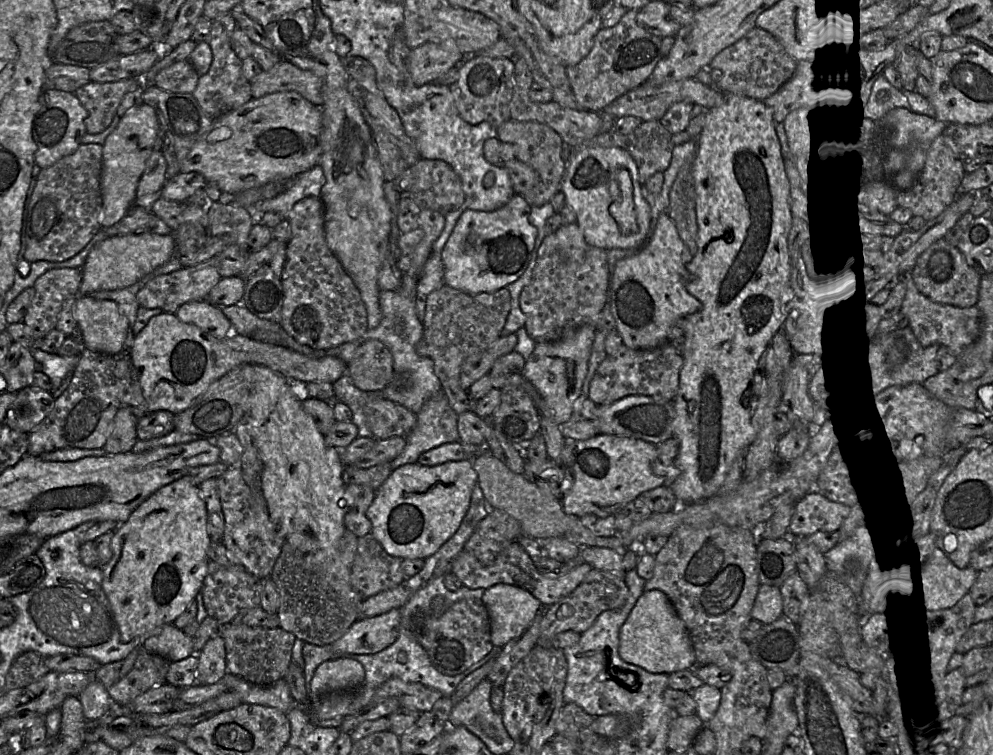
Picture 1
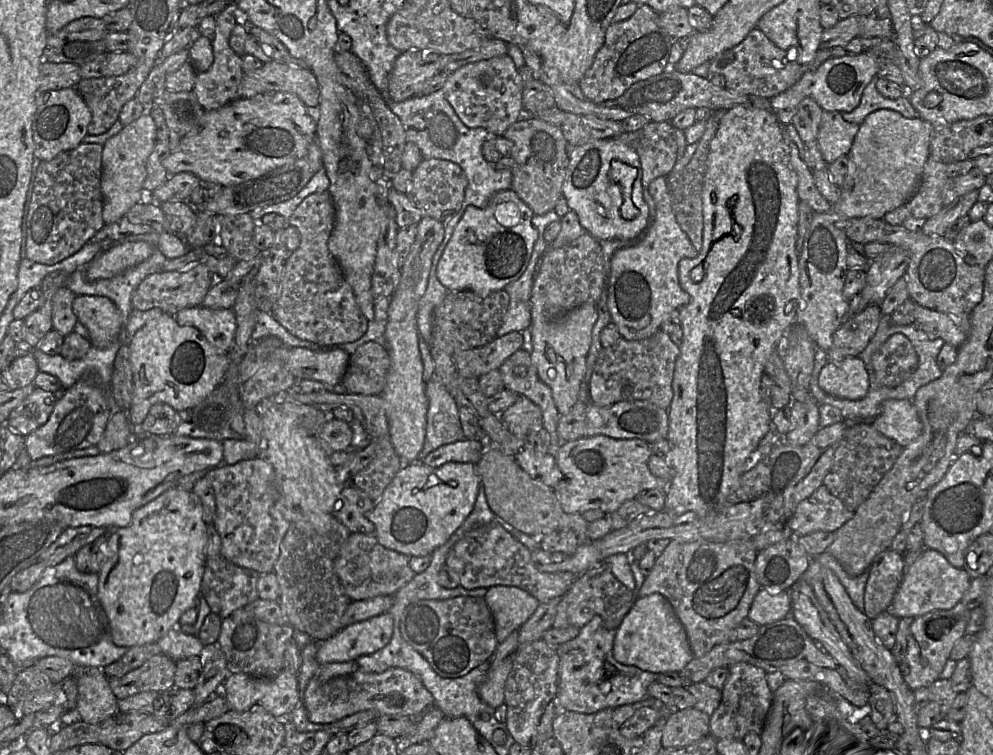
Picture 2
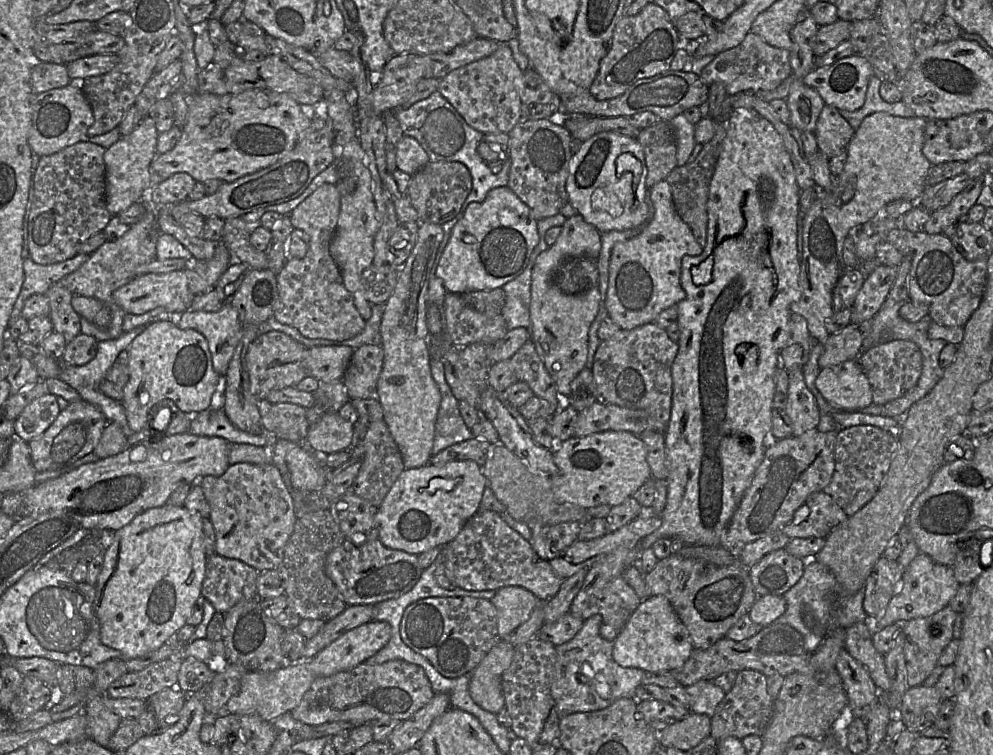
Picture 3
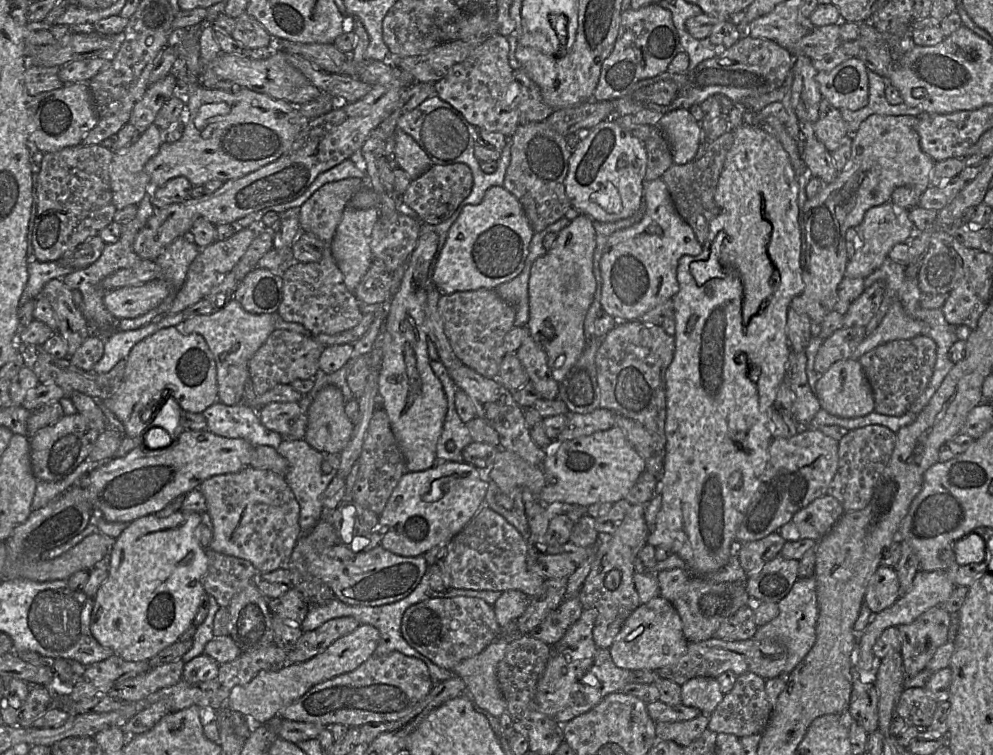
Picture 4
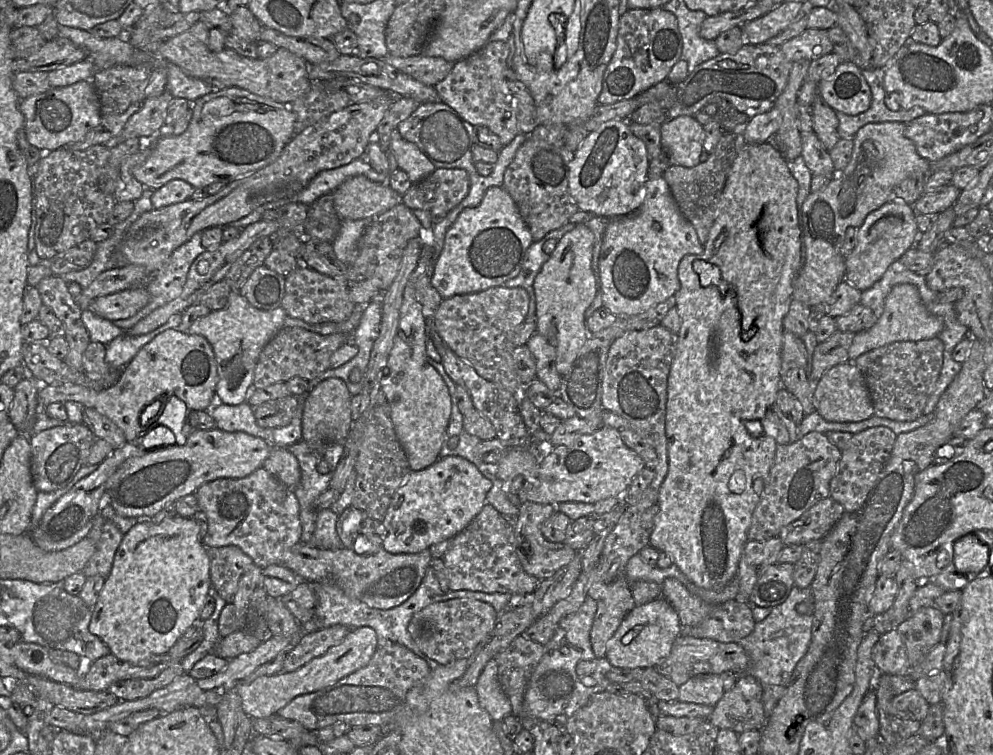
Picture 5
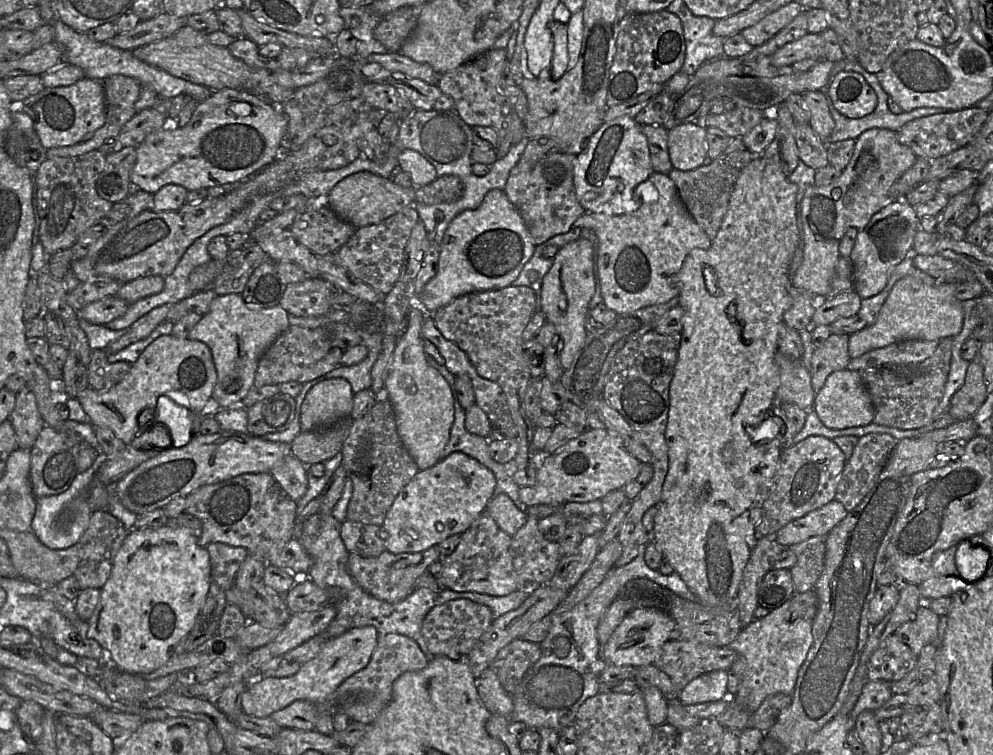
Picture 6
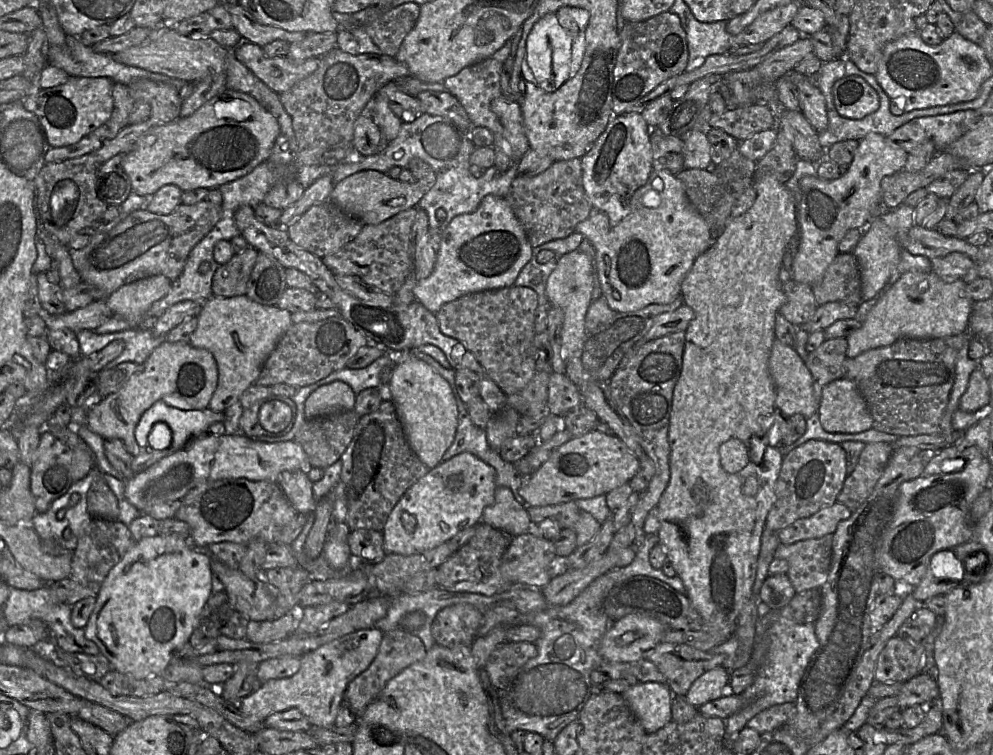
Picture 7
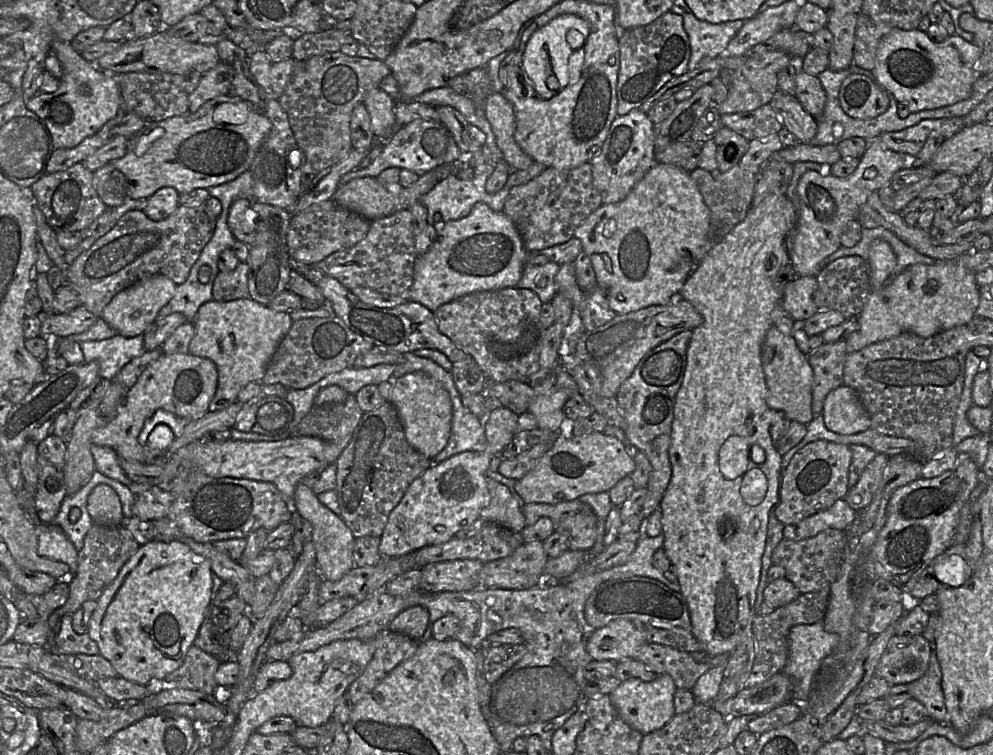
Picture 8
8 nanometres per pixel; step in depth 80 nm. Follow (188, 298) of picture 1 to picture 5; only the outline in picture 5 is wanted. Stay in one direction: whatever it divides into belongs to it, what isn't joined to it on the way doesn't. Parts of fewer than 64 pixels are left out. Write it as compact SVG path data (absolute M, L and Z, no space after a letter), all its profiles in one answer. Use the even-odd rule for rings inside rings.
M138 286L100 296L91 303L89 309L96 315L113 322L134 316L149 301L150 294L146 287Z

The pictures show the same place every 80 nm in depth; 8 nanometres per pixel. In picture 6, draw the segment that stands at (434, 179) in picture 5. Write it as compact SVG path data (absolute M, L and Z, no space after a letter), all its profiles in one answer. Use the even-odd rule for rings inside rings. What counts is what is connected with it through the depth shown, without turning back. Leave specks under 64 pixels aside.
M455 175L437 177L431 183L415 187L415 202L426 205L452 203L464 194L464 184Z

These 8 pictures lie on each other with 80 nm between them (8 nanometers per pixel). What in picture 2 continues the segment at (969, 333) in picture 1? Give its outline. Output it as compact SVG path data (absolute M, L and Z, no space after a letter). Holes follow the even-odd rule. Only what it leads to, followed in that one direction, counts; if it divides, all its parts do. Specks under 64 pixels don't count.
M916 303L912 324L921 329L929 340L942 339L946 344L959 348L968 337L970 315L953 316Z

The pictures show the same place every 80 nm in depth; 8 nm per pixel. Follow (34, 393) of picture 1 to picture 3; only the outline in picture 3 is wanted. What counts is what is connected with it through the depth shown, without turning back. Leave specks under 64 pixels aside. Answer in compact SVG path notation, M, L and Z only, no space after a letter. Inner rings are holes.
M47 393L34 399L14 420L15 438L26 442L45 432L59 415L57 396Z

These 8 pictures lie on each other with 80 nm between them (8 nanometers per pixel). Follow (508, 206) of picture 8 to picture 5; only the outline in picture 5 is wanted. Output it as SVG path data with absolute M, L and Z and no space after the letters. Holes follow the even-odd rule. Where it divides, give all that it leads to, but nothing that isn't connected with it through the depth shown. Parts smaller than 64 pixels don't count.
M529 136L517 150L512 163L504 173L503 188L516 203L520 214L527 224L534 241L541 240L549 232L559 229L568 222L578 210L578 206L569 192L569 170L575 152L565 147L557 147L540 139Z

